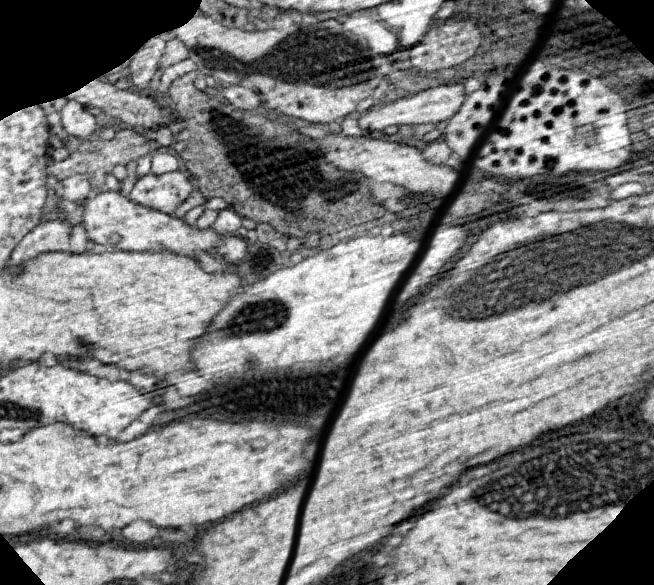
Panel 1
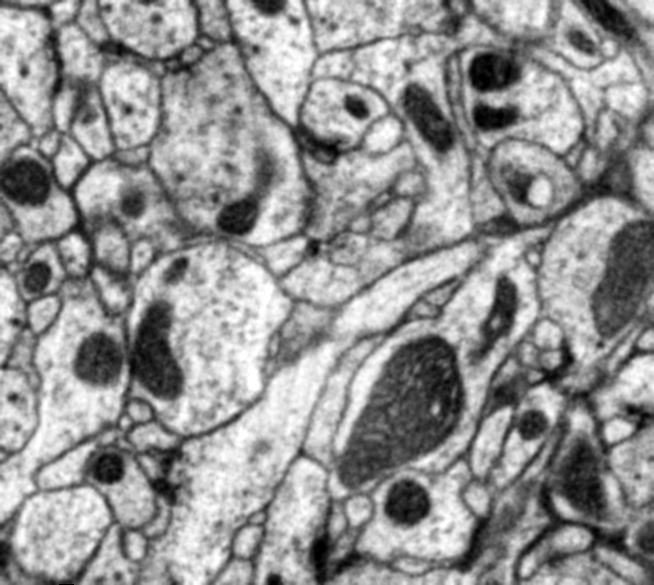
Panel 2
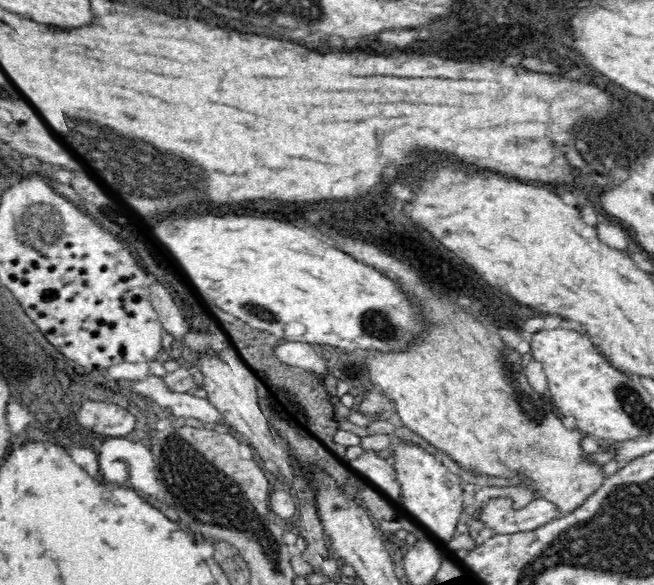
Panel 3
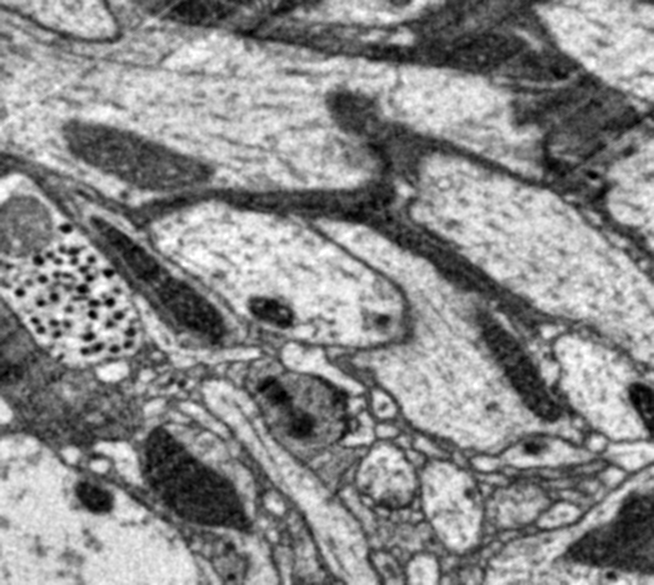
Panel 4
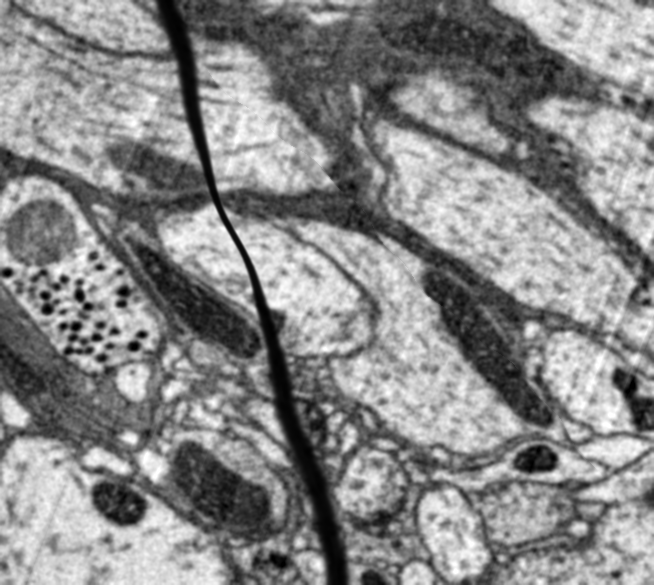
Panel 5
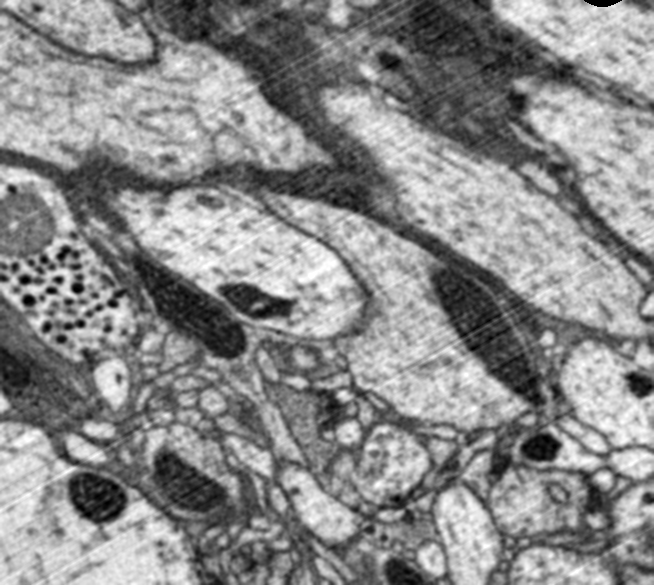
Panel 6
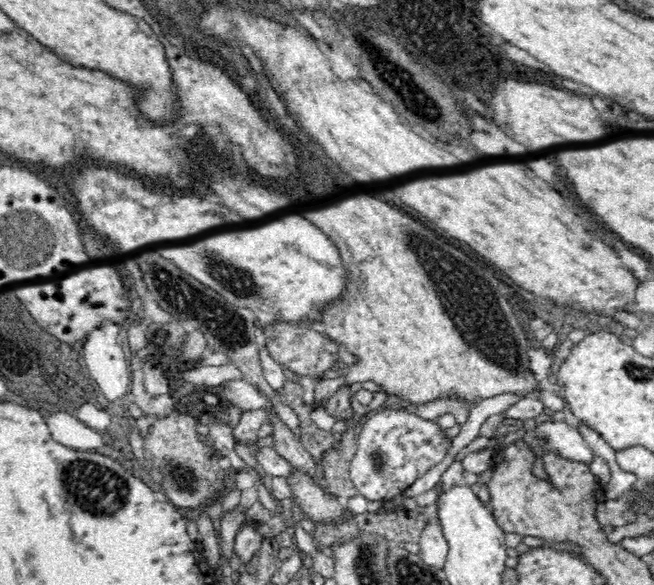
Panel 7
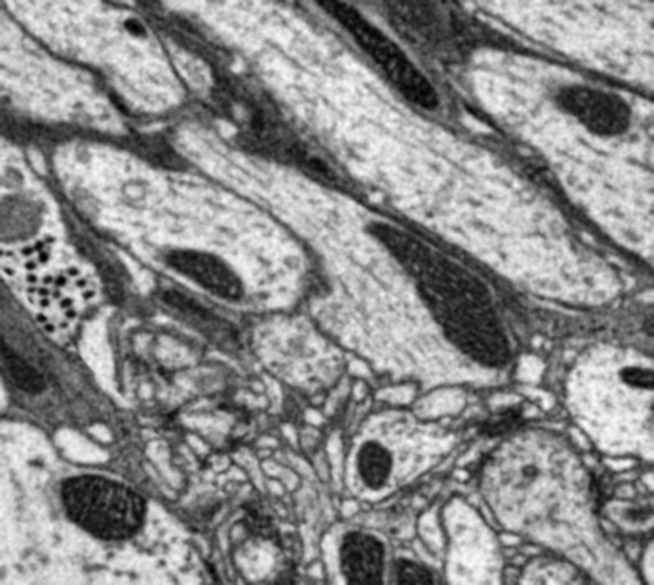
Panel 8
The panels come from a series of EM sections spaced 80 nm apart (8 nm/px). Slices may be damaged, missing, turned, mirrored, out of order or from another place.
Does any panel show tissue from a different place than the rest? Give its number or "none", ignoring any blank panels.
2

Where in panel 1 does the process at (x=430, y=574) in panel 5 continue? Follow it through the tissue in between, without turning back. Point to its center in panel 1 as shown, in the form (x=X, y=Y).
(x=78, y=121)

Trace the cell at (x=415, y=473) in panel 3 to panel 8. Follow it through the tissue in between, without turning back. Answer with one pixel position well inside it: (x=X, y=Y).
(x=474, y=567)

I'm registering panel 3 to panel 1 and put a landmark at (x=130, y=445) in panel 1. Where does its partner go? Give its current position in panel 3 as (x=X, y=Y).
(x=567, y=309)

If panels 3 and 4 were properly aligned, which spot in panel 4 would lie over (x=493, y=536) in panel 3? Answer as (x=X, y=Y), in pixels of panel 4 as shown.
(x=510, y=535)

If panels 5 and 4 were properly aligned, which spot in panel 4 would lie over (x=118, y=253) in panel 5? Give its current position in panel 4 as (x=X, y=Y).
(x=99, y=246)

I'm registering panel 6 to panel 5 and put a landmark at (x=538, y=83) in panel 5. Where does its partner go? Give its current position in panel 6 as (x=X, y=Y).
(x=551, y=91)

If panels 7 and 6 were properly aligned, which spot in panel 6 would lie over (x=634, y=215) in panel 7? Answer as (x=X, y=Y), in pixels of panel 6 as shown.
(x=636, y=225)

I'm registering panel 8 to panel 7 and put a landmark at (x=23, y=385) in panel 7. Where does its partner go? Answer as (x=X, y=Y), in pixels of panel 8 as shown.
(x=34, y=404)

